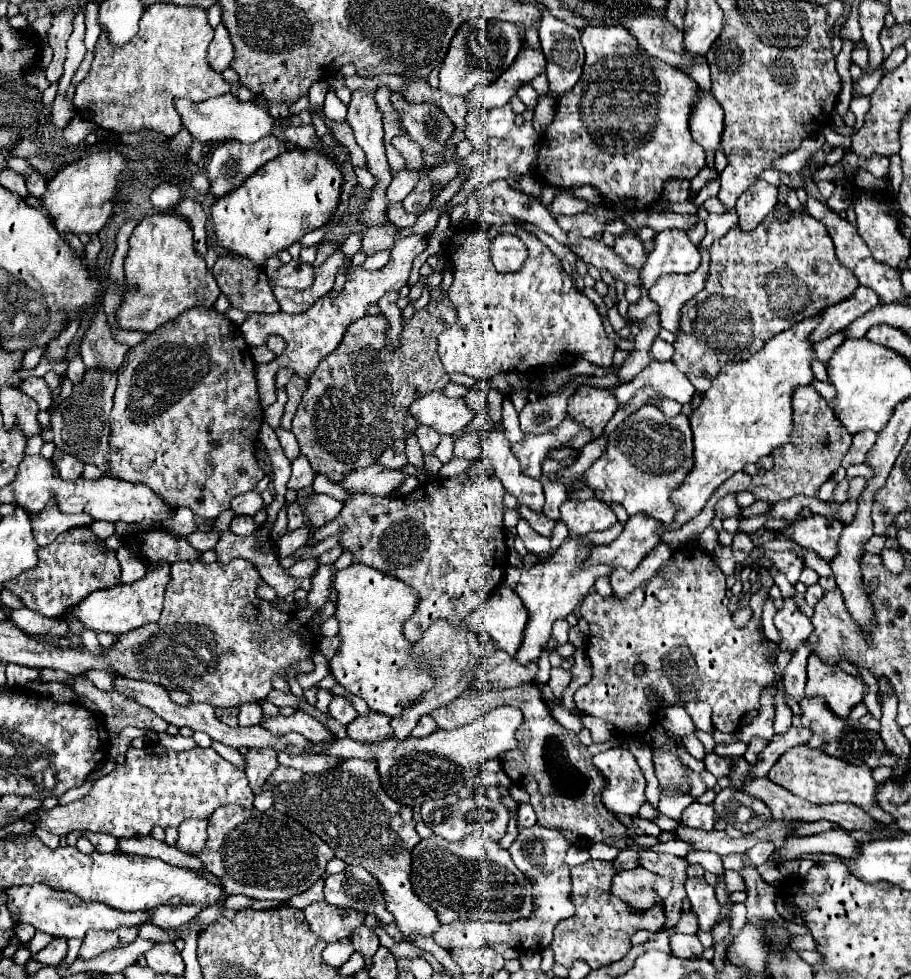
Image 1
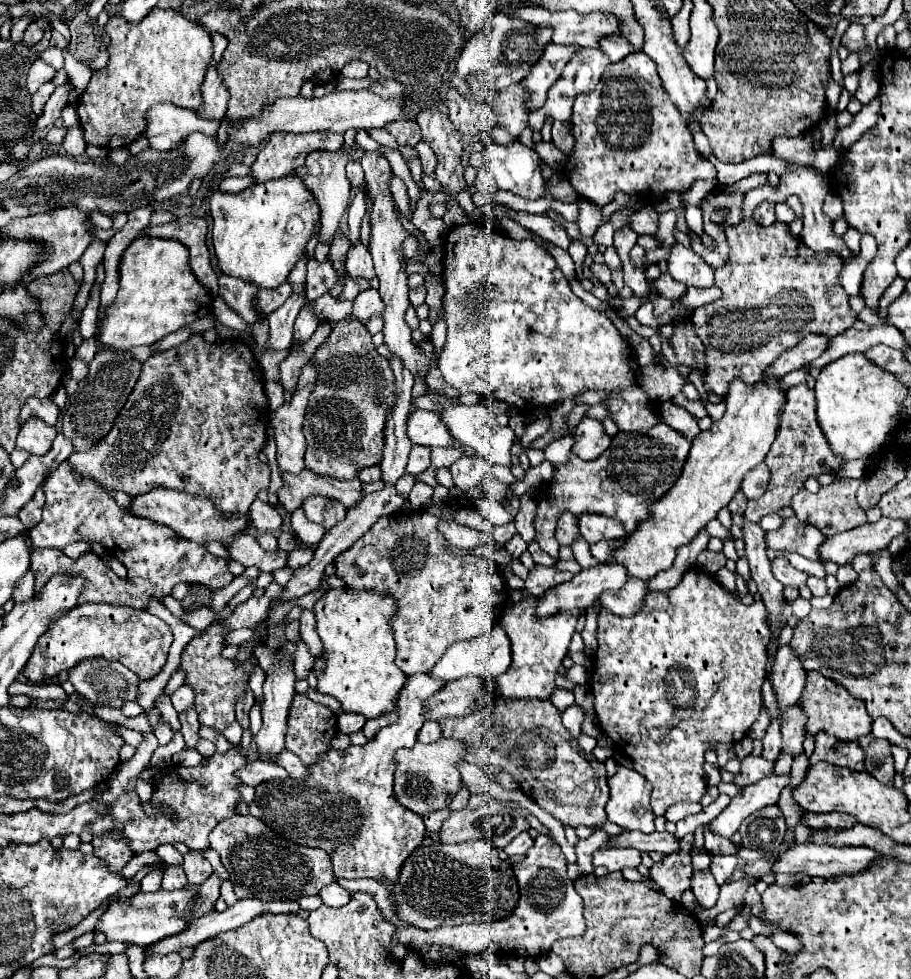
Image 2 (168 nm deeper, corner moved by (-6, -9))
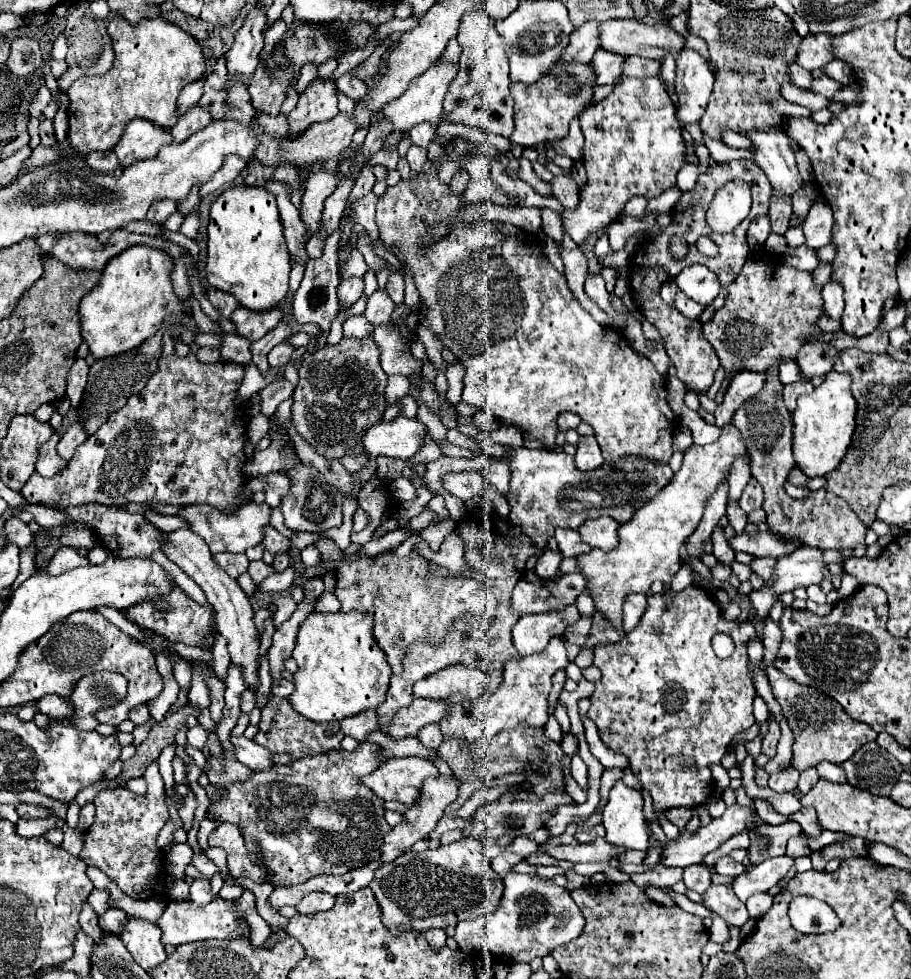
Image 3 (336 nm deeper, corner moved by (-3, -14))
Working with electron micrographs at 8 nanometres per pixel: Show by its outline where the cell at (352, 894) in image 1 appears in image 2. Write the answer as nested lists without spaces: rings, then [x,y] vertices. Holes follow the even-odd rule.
[[[336,881],[330,883],[326,889],[322,889],[320,897],[322,897],[324,905],[328,905],[328,907],[344,907],[350,901],[350,893],[346,889],[342,889]]]

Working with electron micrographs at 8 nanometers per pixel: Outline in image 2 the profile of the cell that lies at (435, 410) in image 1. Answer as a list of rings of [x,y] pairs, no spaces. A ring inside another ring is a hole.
[[[418,409],[408,417],[408,437],[412,445],[430,445],[430,447],[450,447],[454,437],[446,429],[440,413]]]

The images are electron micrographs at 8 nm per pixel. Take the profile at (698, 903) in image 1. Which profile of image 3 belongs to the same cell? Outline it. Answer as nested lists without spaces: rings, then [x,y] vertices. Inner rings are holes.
[[[693,864],[689,868],[685,868],[685,876],[683,882],[689,890],[695,890],[699,894],[703,894],[709,886],[711,886],[711,872],[707,870],[707,866],[701,864]]]

